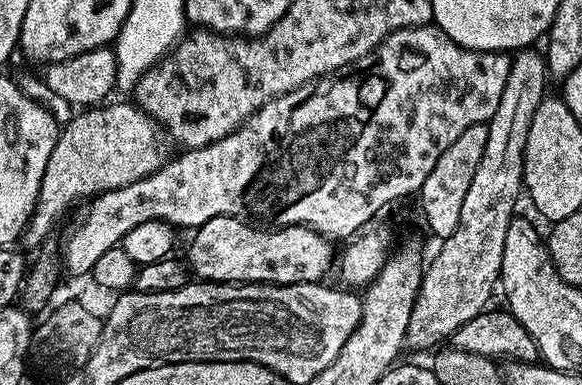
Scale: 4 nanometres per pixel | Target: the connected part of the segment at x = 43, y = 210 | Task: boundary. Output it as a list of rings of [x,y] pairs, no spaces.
[[[116,102],[113,106],[97,104],[83,112],[73,113],[76,115],[68,123],[63,123],[42,176],[36,207],[18,239],[25,251],[39,251],[48,233],[55,228],[56,221],[75,202],[83,203],[108,190],[134,184],[158,172],[169,161],[170,139],[164,127],[139,106],[128,102]]]

